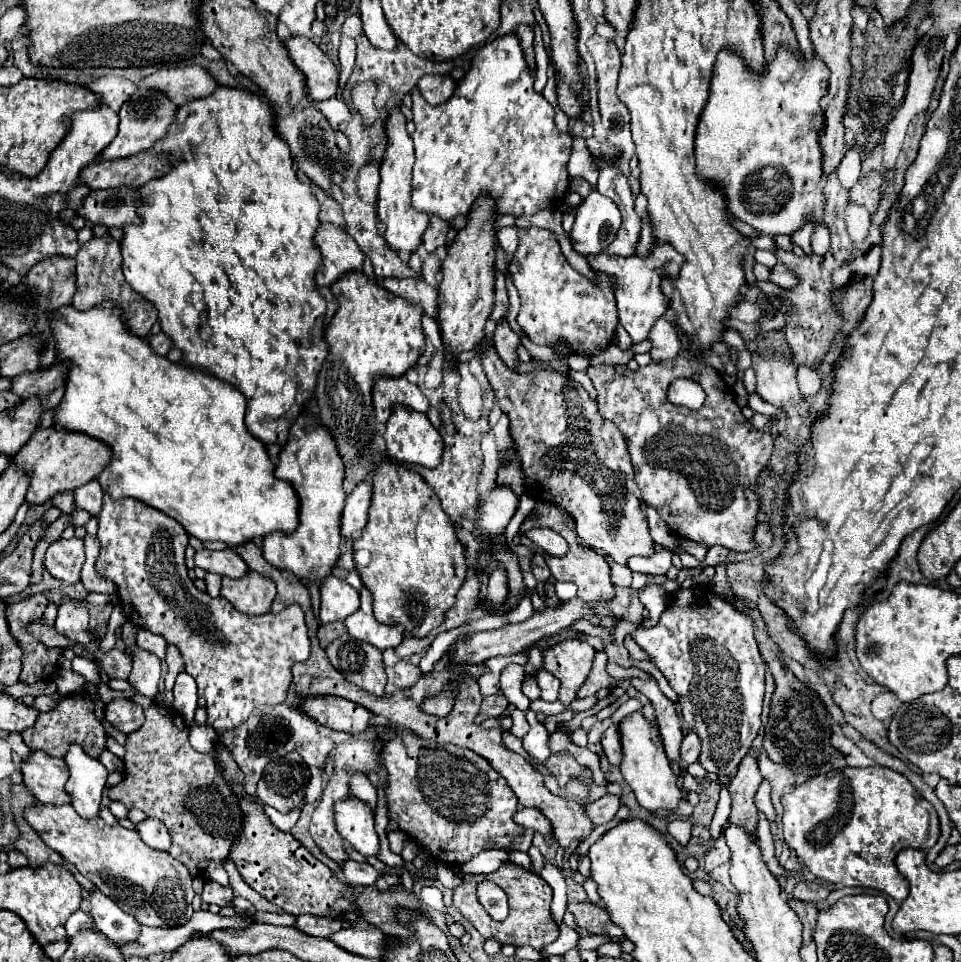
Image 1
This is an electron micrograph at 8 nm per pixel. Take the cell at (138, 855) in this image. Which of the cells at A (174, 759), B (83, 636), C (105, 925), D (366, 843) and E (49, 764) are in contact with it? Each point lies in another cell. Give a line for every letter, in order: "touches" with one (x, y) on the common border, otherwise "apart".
A: touches (181, 862)
B: apart
C: touches (117, 904)
D: apart
E: touches (52, 804)

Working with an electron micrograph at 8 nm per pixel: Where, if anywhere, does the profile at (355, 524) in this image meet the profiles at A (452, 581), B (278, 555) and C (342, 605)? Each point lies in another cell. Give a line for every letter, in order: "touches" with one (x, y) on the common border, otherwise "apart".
A: touches (369, 507)
B: touches (340, 518)
C: apart

